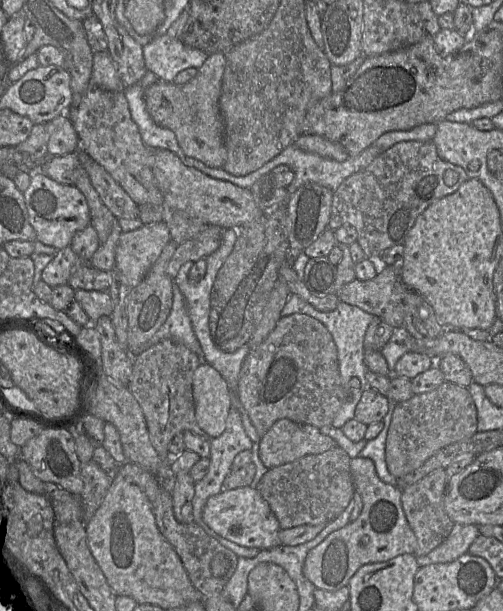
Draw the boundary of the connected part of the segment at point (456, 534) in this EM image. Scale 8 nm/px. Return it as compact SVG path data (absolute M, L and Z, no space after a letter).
M454 524L449 536L435 549L426 555L418 556L418 566L449 563L468 552L470 545L479 535L474 524Z

